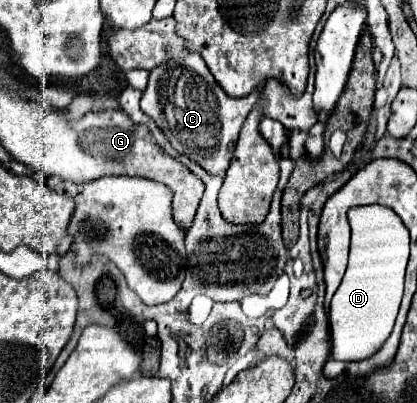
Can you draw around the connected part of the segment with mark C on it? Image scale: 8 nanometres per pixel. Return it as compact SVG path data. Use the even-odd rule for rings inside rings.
M188 54L182 60L168 60L150 72L140 108L156 122L176 152L200 164L208 174L224 176L232 160L240 128L258 98L258 90L252 90L244 98L228 96L210 74L204 58L200 54Z

